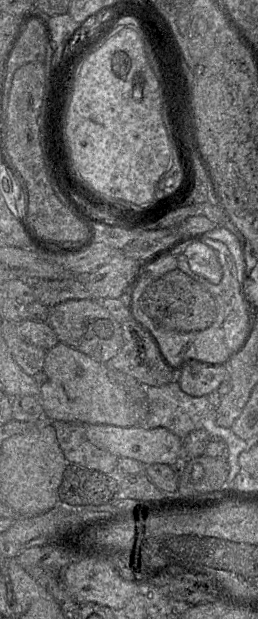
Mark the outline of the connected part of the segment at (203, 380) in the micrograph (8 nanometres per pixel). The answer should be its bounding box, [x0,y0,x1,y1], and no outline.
[175,360,230,397]

